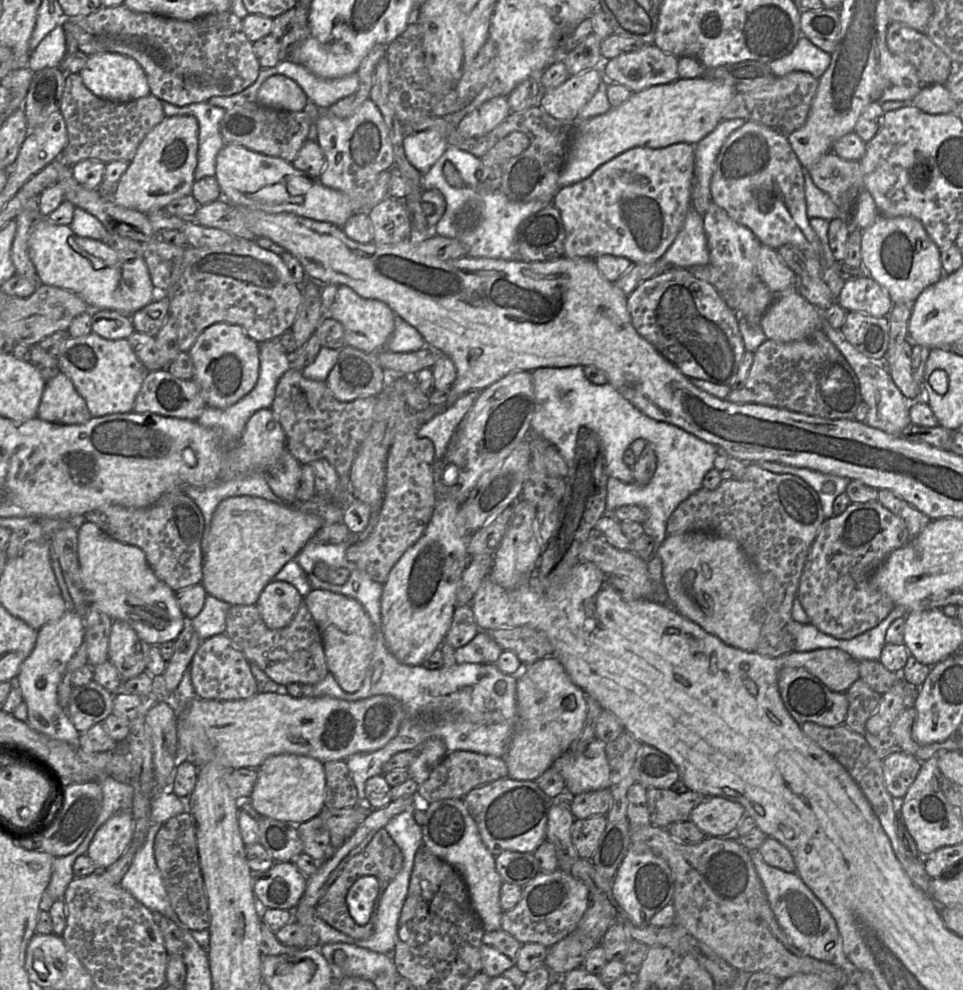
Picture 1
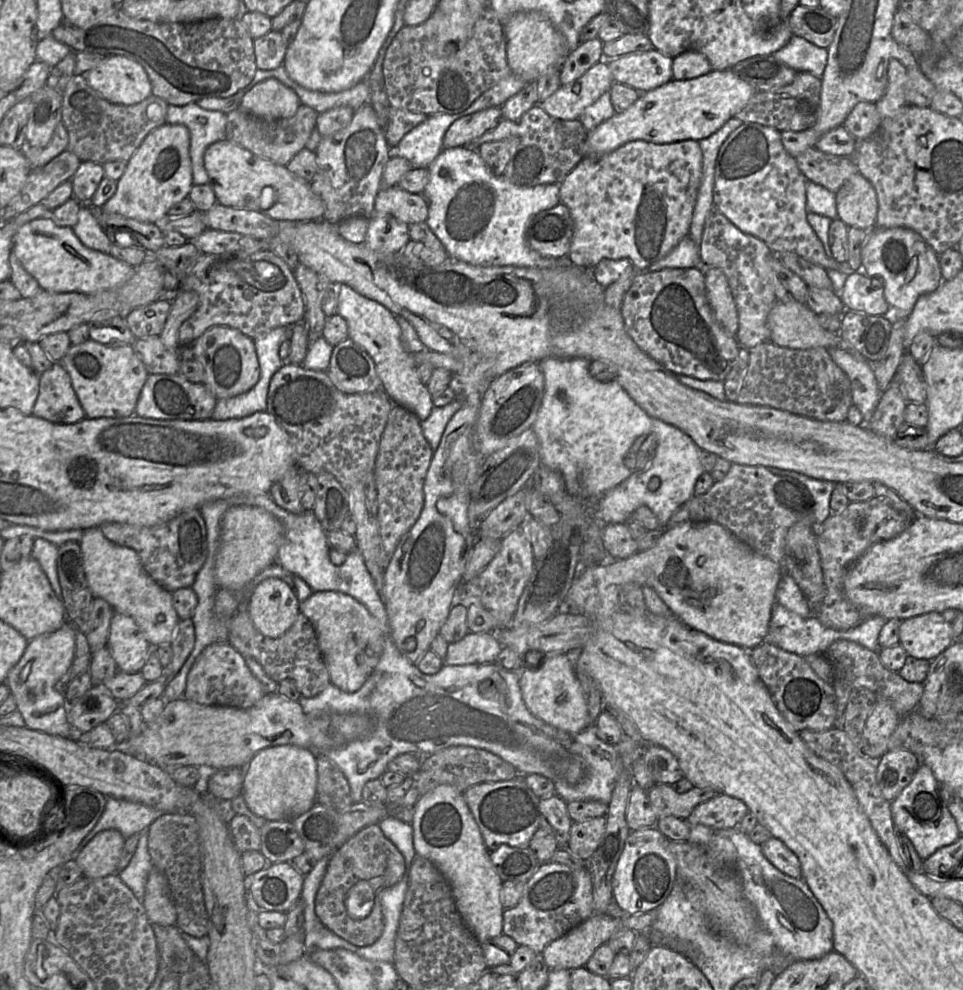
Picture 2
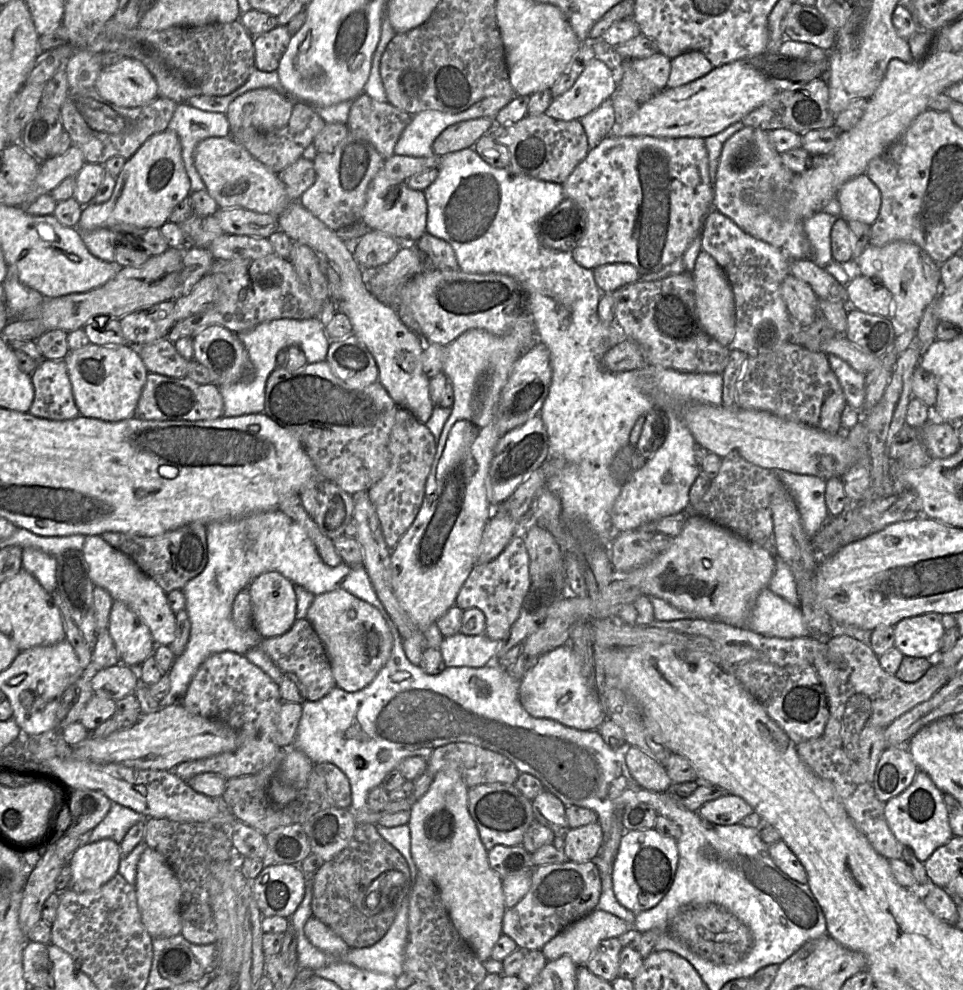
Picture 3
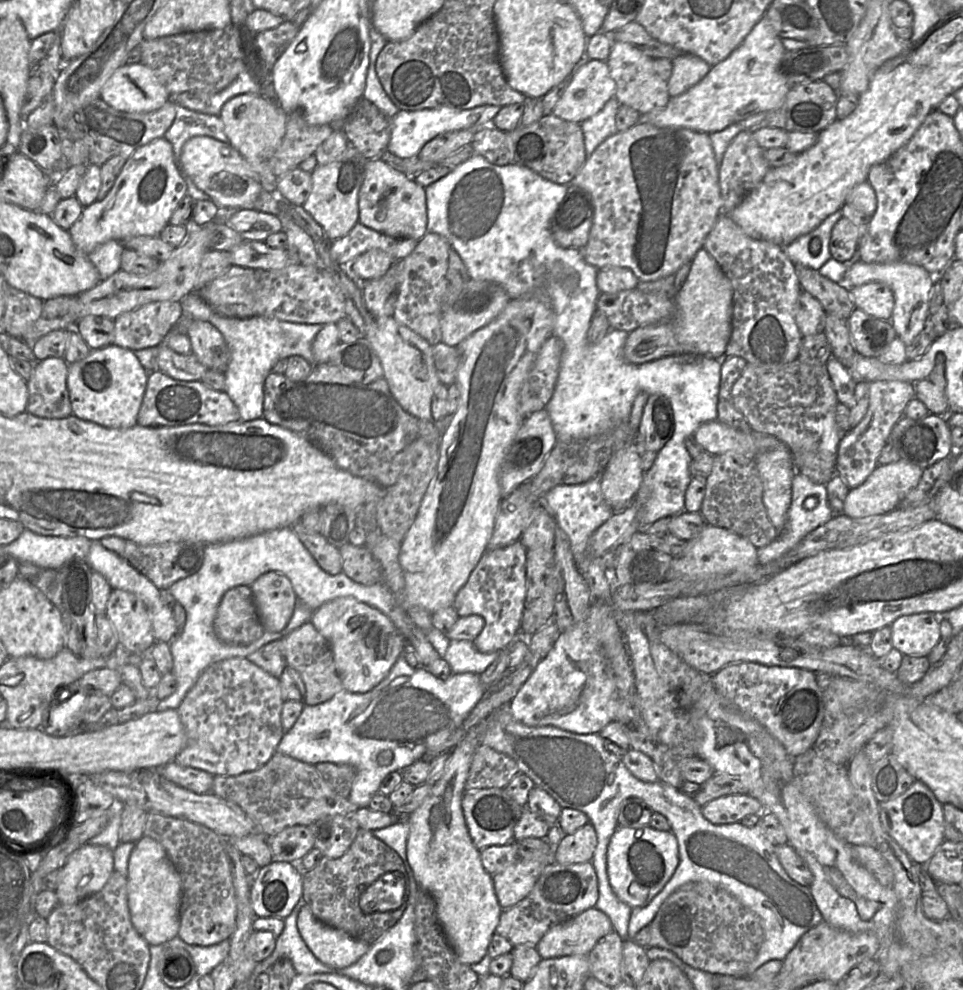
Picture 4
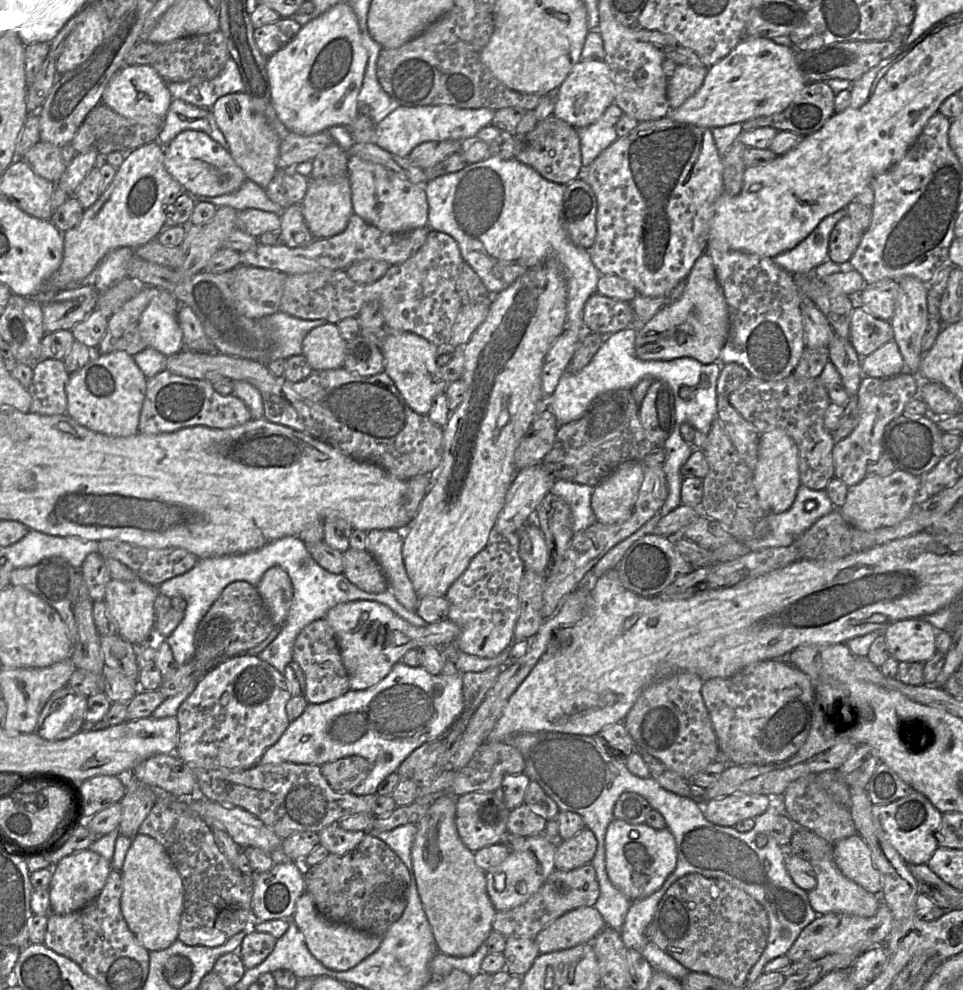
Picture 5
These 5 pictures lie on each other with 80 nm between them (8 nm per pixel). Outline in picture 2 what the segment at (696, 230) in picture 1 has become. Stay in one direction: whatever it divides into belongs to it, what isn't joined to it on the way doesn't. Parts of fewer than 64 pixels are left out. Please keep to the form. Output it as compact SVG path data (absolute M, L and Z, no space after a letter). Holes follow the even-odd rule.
M688 235L663 259L654 263L647 271L656 272L664 269L702 268L700 245Z

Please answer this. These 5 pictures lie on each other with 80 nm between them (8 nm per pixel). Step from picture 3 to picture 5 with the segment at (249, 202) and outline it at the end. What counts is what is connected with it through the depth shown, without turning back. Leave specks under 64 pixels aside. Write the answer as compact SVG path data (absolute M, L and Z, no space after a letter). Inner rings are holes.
M182 131L163 147L165 170L186 192L189 191L197 196L220 196L237 191L247 180L245 173L236 164L230 152L204 132Z

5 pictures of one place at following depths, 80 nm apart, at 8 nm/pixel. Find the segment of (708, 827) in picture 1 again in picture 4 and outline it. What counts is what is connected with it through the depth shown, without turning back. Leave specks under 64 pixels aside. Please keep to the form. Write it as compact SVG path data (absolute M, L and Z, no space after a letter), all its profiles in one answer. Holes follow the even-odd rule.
M748 794L716 798L703 805L701 811L704 818L716 825L738 823L748 815L765 814L761 803Z

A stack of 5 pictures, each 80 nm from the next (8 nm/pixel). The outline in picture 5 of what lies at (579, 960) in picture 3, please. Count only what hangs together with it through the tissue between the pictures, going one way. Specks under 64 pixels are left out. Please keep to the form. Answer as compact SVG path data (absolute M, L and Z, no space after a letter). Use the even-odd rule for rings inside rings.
M594 906L579 907L557 918L537 936L541 954L566 950L584 943L592 943L608 927Z

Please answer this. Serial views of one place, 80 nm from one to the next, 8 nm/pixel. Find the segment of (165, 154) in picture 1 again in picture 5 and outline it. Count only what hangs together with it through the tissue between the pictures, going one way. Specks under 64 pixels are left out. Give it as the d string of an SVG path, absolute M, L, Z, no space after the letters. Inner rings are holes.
M158 141L140 146L130 152L117 169L114 179L108 188L88 208L84 209L81 220L73 228L63 233L64 251L60 266L44 282L41 293L57 293L59 291L81 286L93 277L93 272L103 257L111 250L119 247L137 247L157 238L165 228L165 217L168 208L176 198L186 191L165 170L164 147Z

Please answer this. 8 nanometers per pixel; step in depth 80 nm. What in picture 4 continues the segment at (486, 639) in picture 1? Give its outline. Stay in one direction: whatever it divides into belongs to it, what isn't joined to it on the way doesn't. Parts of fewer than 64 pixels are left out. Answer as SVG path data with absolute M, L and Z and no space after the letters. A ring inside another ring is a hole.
M451 640L444 659L449 664L452 673L480 674L495 661L504 650L489 653L480 652L470 640Z

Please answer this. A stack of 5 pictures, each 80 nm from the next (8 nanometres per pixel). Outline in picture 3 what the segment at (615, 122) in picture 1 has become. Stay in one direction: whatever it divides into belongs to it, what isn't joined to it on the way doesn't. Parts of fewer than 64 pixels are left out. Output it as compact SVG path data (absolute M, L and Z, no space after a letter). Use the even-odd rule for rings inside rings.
M737 60L713 68L705 76L675 88L665 88L649 101L639 105L638 111L627 121L617 124L607 137L652 136L660 138L707 138L715 135L730 125L739 122L755 108L770 100L778 91L748 60Z

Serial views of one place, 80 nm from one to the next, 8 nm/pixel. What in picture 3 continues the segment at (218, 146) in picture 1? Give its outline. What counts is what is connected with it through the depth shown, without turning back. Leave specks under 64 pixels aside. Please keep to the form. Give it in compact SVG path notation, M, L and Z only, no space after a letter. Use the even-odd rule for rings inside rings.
M178 103L167 130L175 132L179 138L181 156L191 192L204 190L205 185L194 166L194 149L206 138L230 136L226 115L202 111L187 103Z

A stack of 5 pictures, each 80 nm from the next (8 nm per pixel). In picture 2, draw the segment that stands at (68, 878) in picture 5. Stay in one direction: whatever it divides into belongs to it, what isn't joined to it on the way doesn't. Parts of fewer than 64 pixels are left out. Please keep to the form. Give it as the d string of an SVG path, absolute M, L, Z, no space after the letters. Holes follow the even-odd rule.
M106 829L99 832L86 844L75 861L82 870L82 877L102 878L117 872L118 863L125 843L125 838L116 829Z

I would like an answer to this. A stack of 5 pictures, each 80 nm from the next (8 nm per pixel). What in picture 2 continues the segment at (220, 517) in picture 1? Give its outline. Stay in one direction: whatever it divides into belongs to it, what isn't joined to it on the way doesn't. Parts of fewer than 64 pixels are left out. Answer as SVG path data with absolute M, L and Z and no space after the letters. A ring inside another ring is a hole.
M232 505L221 520L220 545L216 557L215 577L220 588L243 589L257 574L275 563L282 539L282 525L268 511L251 505Z

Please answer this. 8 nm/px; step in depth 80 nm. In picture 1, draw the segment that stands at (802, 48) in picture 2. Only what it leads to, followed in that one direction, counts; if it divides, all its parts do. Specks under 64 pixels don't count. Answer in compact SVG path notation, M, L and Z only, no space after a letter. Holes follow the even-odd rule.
M801 35L793 50L786 56L768 63L776 77L790 72L803 71L819 79L831 61L831 55L816 47L808 38Z

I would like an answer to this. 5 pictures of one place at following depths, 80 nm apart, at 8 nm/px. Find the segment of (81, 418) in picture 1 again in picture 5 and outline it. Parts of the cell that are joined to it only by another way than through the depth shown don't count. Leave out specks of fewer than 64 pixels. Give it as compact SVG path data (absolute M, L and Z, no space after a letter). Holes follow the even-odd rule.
M50 358L36 361L33 364L32 383L27 388L32 397L30 412L66 414L69 375L63 360Z

